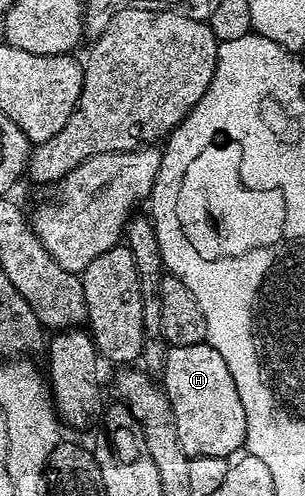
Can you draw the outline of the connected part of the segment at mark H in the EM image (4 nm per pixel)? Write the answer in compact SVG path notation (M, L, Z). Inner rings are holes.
M207 343L191 347L172 346L166 355L163 388L171 403L171 411L175 411L179 443L183 443L183 451L190 459L203 455L229 459L244 446L247 415L243 411L243 399L239 399L235 379L231 379L231 371L227 371L227 363L223 363L219 351Z

